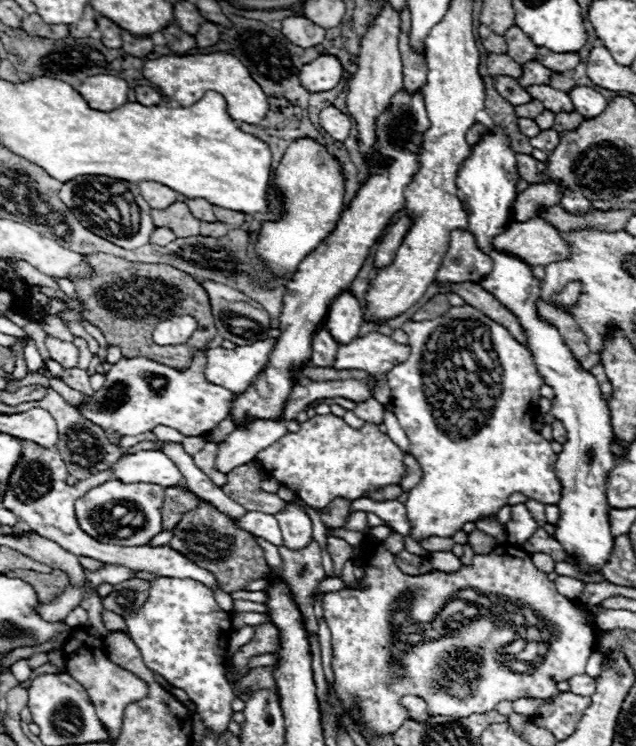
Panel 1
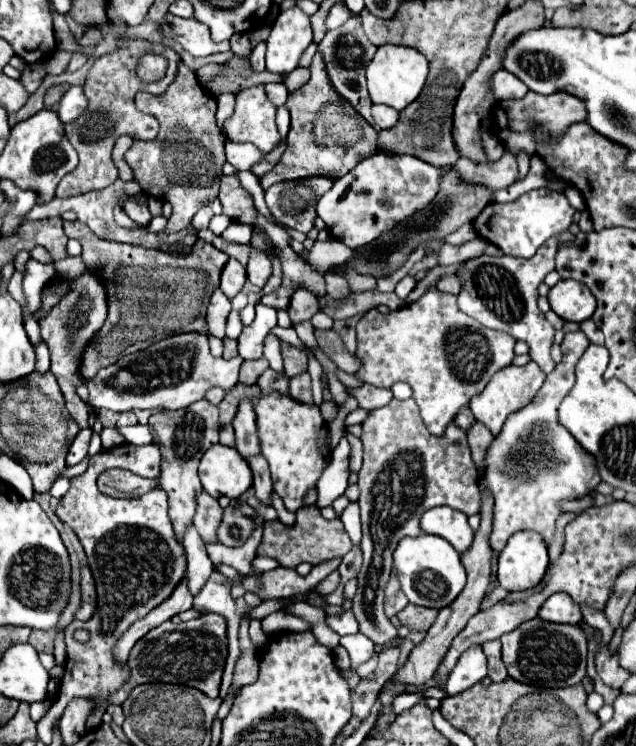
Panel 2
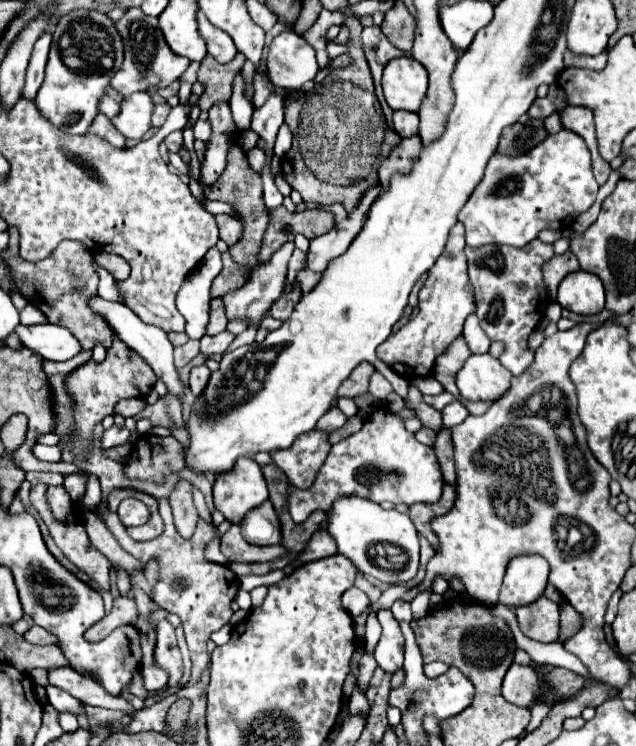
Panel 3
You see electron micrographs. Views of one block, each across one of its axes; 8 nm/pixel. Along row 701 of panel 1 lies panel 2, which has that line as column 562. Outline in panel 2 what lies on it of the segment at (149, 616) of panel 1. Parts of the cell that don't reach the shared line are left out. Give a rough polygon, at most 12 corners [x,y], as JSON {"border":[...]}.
{"border":[[538,188],[490,202],[474,218],[480,238],[532,258],[566,232],[564,192]]}

